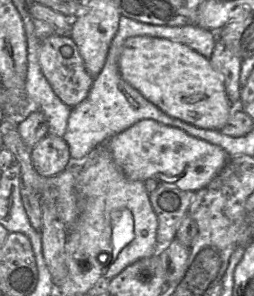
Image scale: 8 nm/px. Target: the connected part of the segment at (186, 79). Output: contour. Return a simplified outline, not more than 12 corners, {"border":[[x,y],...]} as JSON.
{"border":[[130,37],[119,70],[172,117],[222,130],[232,103],[210,58]]}

